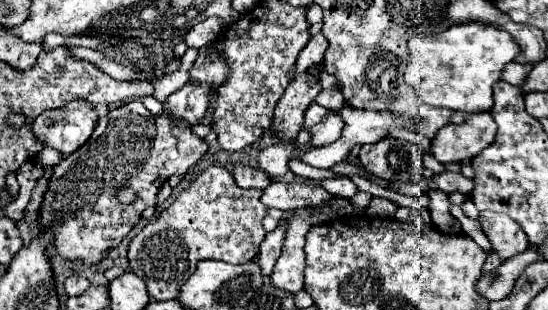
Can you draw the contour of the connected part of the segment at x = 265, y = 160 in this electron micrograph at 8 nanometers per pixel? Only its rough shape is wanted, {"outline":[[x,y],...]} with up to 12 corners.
{"outline":[[302,129],[296,143],[266,147],[258,157],[260,169],[272,179],[288,171],[294,151],[308,143]]}

